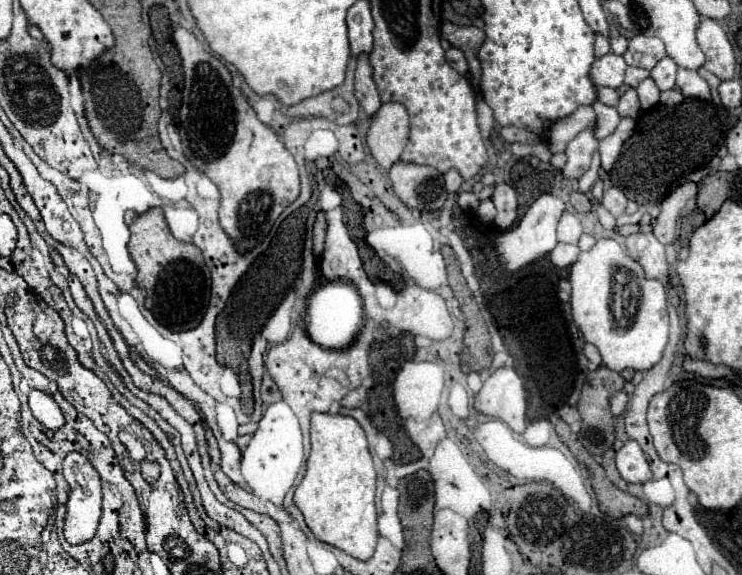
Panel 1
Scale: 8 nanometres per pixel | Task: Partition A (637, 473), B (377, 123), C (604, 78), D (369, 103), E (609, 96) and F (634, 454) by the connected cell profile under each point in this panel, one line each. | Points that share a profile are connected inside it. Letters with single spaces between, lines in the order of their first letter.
A F
B
C
D
E

